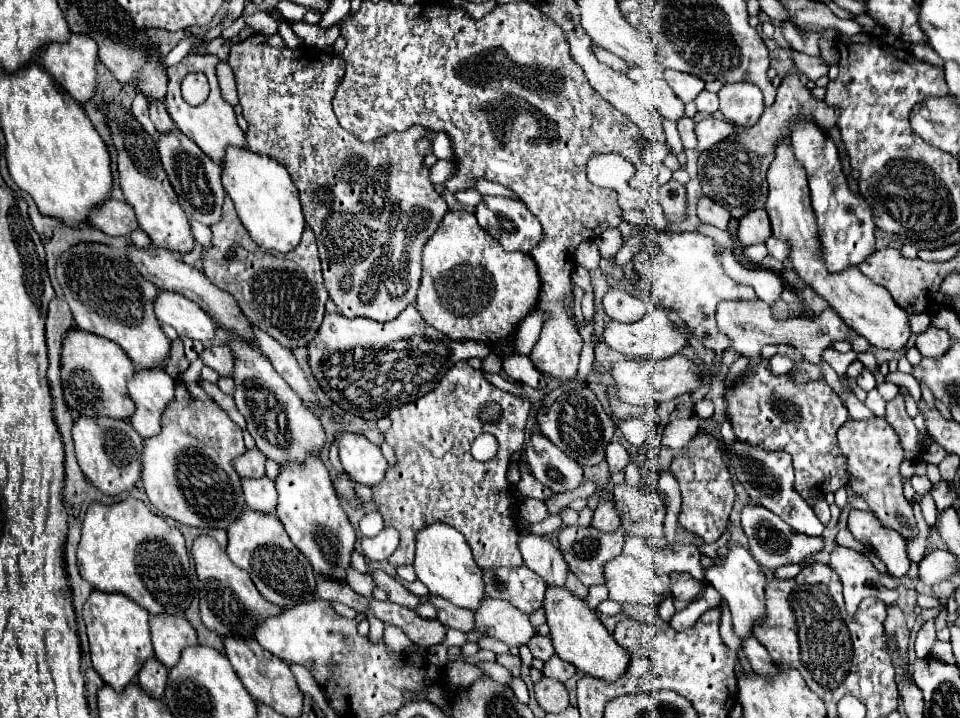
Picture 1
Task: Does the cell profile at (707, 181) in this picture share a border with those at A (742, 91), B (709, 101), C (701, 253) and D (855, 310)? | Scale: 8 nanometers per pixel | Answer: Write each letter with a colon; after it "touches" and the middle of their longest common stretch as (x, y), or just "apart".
A: touches (754, 123)
B: apart
C: apart
D: touches (769, 168)

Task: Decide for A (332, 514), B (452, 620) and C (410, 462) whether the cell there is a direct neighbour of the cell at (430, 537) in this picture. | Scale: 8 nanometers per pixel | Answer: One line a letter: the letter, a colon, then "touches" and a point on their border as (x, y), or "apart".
A: apart
B: touches (451, 601)
C: touches (455, 529)

